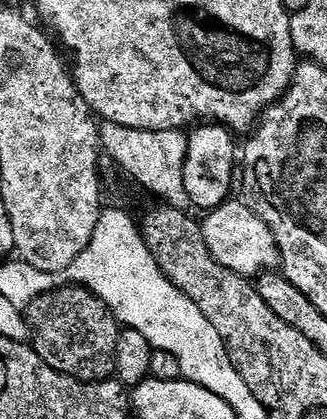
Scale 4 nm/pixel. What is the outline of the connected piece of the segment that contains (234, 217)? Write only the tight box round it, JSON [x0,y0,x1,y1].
[203,201,280,277]

